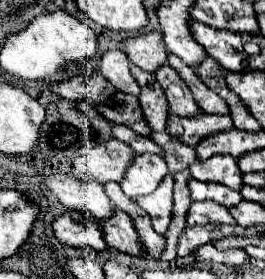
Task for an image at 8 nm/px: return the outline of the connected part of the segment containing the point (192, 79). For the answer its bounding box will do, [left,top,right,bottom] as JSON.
[166,54,230,114]

